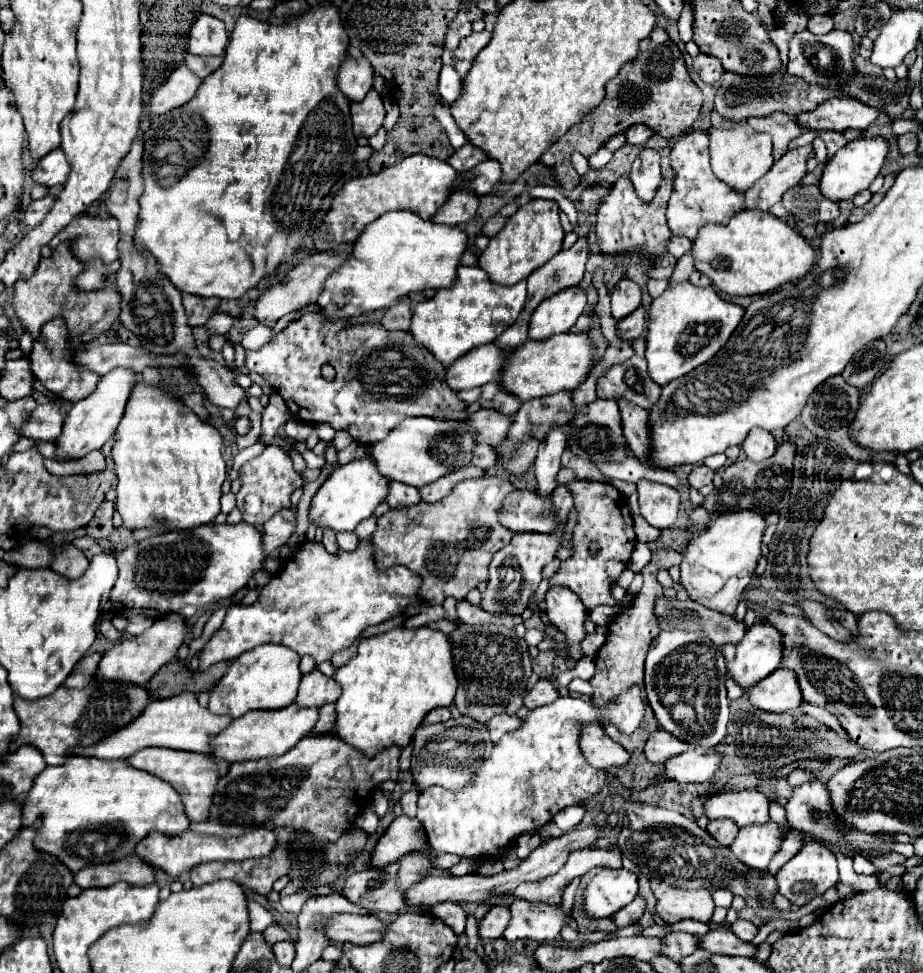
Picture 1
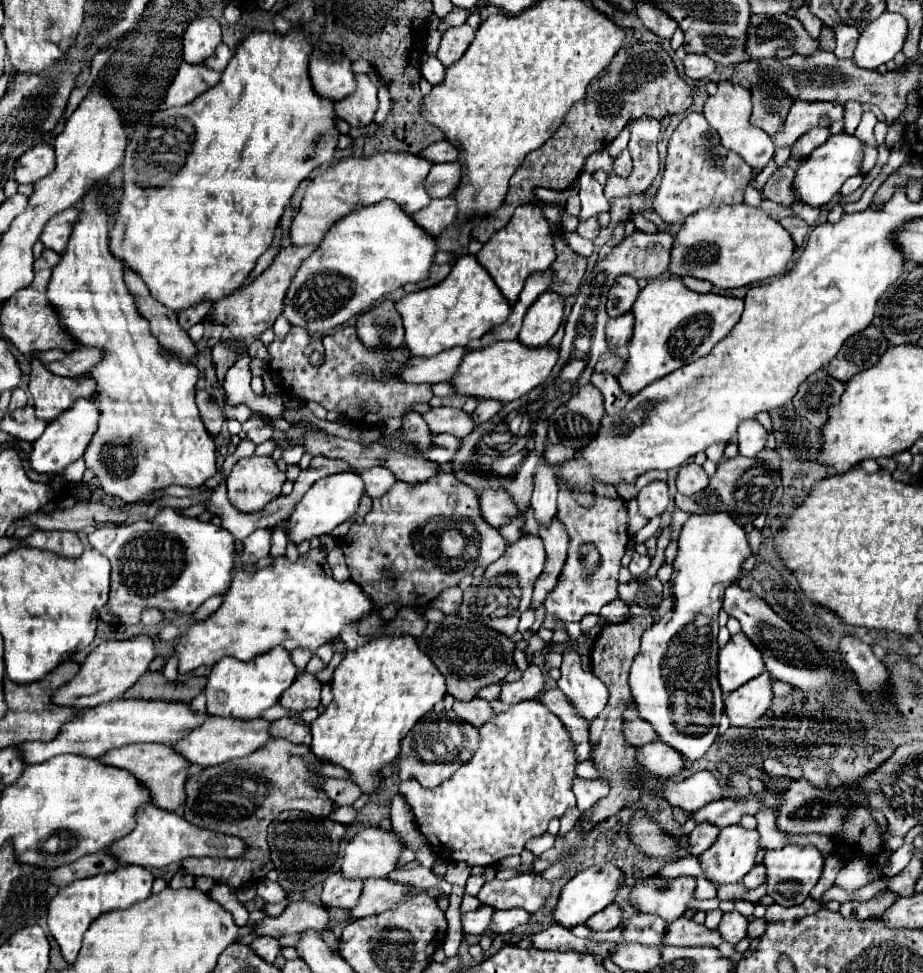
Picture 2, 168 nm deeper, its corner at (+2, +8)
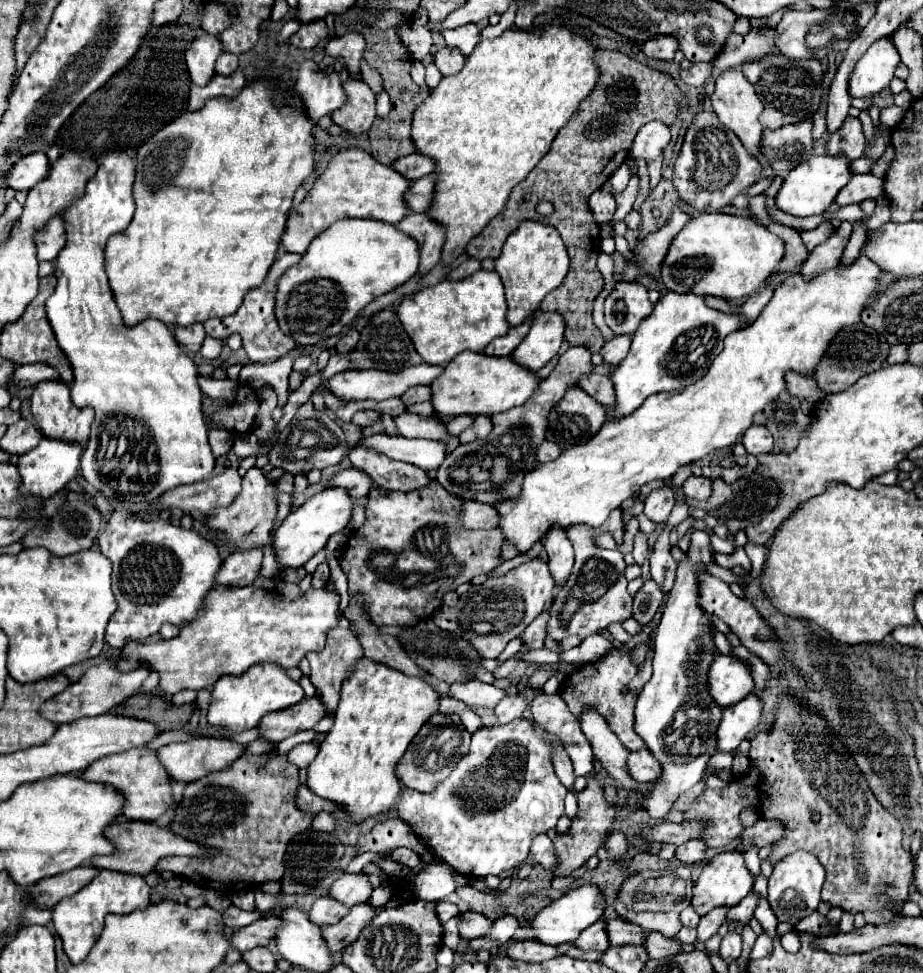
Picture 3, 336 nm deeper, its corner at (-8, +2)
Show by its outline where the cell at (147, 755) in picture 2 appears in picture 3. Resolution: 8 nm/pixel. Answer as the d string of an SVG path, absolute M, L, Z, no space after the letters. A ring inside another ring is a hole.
M148 747L130 749L124 753L102 757L92 767L88 767L82 777L86 777L88 781L104 781L104 783L120 789L126 797L126 805L122 809L122 815L126 819L154 821L174 805L174 793L172 793L174 781L168 777L168 771L164 769L164 765L160 765L156 751L152 751Z

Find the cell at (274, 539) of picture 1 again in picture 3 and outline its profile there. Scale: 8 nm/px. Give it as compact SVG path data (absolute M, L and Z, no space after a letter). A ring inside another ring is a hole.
M262 547L248 551L234 551L224 559L224 565L216 577L220 585L250 585L262 569Z

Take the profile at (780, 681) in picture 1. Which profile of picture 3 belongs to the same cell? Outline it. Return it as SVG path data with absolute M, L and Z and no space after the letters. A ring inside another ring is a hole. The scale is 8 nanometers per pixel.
M750 693L738 705L730 705L728 709L724 709L720 727L716 731L718 749L734 751L740 741L746 739L746 735L750 735L760 725L762 707L764 703L760 701L760 697Z

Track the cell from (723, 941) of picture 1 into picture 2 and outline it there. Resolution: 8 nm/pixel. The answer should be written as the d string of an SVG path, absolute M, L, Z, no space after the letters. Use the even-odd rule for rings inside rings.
M680 917L674 923L668 923L666 935L662 939L662 945L674 947L696 947L696 945L718 947L720 943L722 937L716 931L708 931L704 925L698 925L688 917Z

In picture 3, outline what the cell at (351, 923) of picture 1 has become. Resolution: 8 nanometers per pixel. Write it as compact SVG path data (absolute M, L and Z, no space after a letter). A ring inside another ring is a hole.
M270 915L264 917L252 925L246 925L238 931L234 931L234 937L230 941L230 945L234 949L238 949L240 953L254 949L256 945L268 947L272 943L272 933L276 933L276 929L280 929L280 917Z

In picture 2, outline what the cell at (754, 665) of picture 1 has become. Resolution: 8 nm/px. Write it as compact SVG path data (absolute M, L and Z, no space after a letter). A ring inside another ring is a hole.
M732 635L728 645L718 651L718 683L724 695L764 671L760 651L742 635Z

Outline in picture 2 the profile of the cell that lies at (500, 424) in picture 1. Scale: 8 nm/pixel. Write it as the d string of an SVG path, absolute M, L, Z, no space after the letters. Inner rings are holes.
M432 407L430 411L422 413L422 417L430 431L450 433L458 439L462 439L476 427L472 415L466 415L462 409L452 409L452 407Z

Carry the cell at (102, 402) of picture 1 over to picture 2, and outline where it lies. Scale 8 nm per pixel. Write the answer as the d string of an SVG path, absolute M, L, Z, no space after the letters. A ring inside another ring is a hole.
M80 399L78 403L74 403L74 411L66 411L62 419L54 419L54 423L48 423L46 431L32 443L30 469L46 475L64 471L70 463L74 463L84 455L86 443L90 441L90 435L94 435L96 423L98 423L98 409L94 407L94 399Z

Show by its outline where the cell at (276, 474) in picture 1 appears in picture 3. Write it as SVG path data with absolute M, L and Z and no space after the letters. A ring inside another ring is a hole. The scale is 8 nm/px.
M252 467L244 477L242 477L242 491L234 499L234 503L228 509L218 509L216 513L208 515L208 527L216 527L226 531L228 543L220 543L224 553L232 553L230 545L232 541L238 545L238 549L252 549L252 547L264 547L270 543L270 531L278 513L278 501L276 501L278 485L274 479L268 477L264 469Z

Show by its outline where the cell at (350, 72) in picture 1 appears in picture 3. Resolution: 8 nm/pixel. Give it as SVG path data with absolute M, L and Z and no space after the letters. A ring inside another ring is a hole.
M304 61L300 65L300 73L294 81L292 91L300 95L312 121L318 121L320 117L334 113L346 101L340 73L326 73L318 69L314 61Z

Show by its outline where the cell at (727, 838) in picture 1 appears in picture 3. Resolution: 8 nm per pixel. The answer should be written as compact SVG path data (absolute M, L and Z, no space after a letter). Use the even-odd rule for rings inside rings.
M700 839L686 841L684 845L678 847L676 857L678 857L680 861L684 861L684 863L698 863L698 861L702 861L702 859L706 857L706 845L704 845L704 841L700 841Z

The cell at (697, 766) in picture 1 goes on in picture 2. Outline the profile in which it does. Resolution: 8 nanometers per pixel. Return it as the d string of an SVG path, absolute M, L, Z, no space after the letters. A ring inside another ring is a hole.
M652 741L636 749L636 763L644 767L652 775L666 775L674 777L682 771L684 763L672 747L666 747L662 741Z

